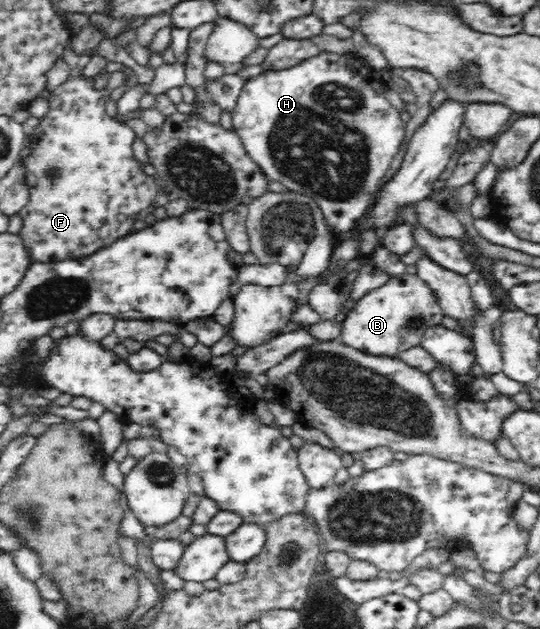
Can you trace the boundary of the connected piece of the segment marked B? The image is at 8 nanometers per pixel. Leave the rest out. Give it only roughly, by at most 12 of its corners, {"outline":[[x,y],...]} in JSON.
{"outline":[[417,273],[366,291],[338,340],[368,355],[421,346],[443,316]]}

